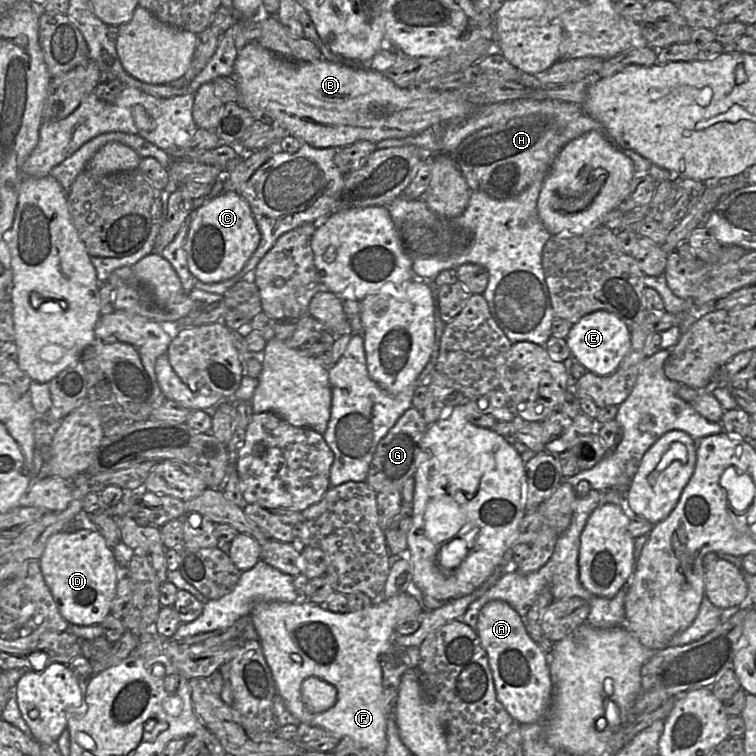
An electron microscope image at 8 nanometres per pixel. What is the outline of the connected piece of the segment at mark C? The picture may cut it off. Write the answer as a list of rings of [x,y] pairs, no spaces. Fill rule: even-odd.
[[[226,190],[191,214],[184,242],[188,268],[202,283],[217,283],[237,275],[257,249],[261,234],[250,204],[238,190]]]

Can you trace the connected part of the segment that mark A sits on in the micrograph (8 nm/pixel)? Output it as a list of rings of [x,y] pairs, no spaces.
[[[492,600],[479,612],[477,631],[492,671],[498,701],[519,724],[540,721],[552,699],[548,657],[528,635],[522,617],[508,603]]]

